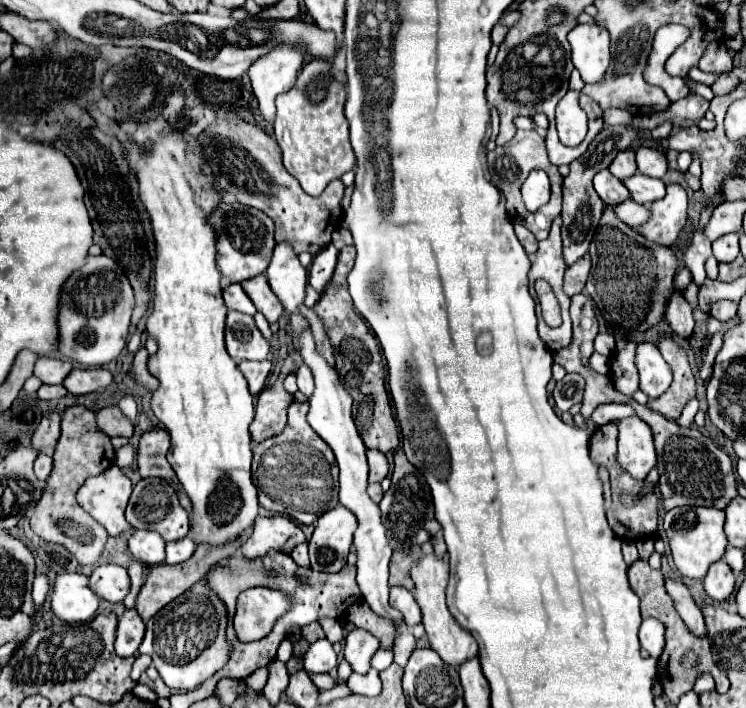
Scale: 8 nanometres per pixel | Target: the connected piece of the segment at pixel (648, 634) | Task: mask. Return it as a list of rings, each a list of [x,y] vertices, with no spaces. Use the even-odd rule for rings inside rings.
[[[646,618],[638,633],[640,646],[652,658],[658,658],[664,650],[664,624],[656,618]]]

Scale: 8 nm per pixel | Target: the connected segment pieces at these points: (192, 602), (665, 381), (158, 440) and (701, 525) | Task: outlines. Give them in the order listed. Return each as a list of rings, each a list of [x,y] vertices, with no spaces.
[[[202,578],[192,590],[174,598],[146,622],[146,636],[140,644],[140,654],[150,654],[166,686],[190,692],[226,664],[230,650],[226,626],[228,610],[224,602],[208,590],[208,580]]]
[[[650,342],[638,344],[636,366],[640,372],[640,390],[650,398],[664,394],[672,384],[672,370],[668,362],[664,362],[656,344]]]
[[[152,428],[148,432],[142,434],[140,438],[140,444],[138,444],[138,454],[136,454],[136,462],[138,462],[138,472],[142,478],[148,478],[148,476],[156,476],[156,478],[162,478],[162,480],[168,480],[174,490],[178,492],[178,498],[180,498],[180,506],[186,508],[186,510],[192,510],[192,504],[190,504],[190,498],[186,496],[182,484],[178,482],[172,466],[168,464],[166,460],[166,452],[170,448],[170,434],[162,428]]]
[[[689,506],[676,507],[666,512],[664,517],[664,530],[666,530],[666,518],[668,517],[668,542],[670,542],[670,550],[672,550],[672,558],[676,568],[680,570],[682,576],[692,578],[692,580],[702,580],[710,568],[710,564],[714,564],[716,560],[720,560],[724,556],[724,550],[728,546],[726,542],[726,534],[724,534],[724,512],[718,508],[696,508],[696,524],[688,530],[678,530],[676,524],[680,520],[680,515],[688,512]]]

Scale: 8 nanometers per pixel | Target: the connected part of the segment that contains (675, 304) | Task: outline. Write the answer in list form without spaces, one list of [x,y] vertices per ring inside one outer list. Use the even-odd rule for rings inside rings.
[[[674,290],[672,298],[668,298],[668,306],[666,306],[664,318],[668,320],[670,328],[678,336],[682,336],[682,338],[690,338],[692,336],[692,328],[694,328],[692,306],[684,300],[684,296],[678,290]]]

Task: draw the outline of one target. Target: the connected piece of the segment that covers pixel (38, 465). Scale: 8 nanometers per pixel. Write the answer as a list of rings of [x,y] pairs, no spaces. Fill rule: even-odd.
[[[40,452],[36,462],[34,462],[34,472],[40,480],[46,480],[52,472],[52,454],[50,452]]]

